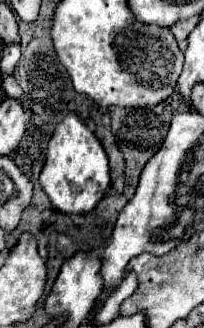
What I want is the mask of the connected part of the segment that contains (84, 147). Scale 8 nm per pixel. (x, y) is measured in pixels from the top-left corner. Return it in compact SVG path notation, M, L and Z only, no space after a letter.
M72 112L56 126L46 152L46 164L40 172L40 186L50 196L52 206L66 214L84 214L94 210L110 186L108 158L94 132Z

